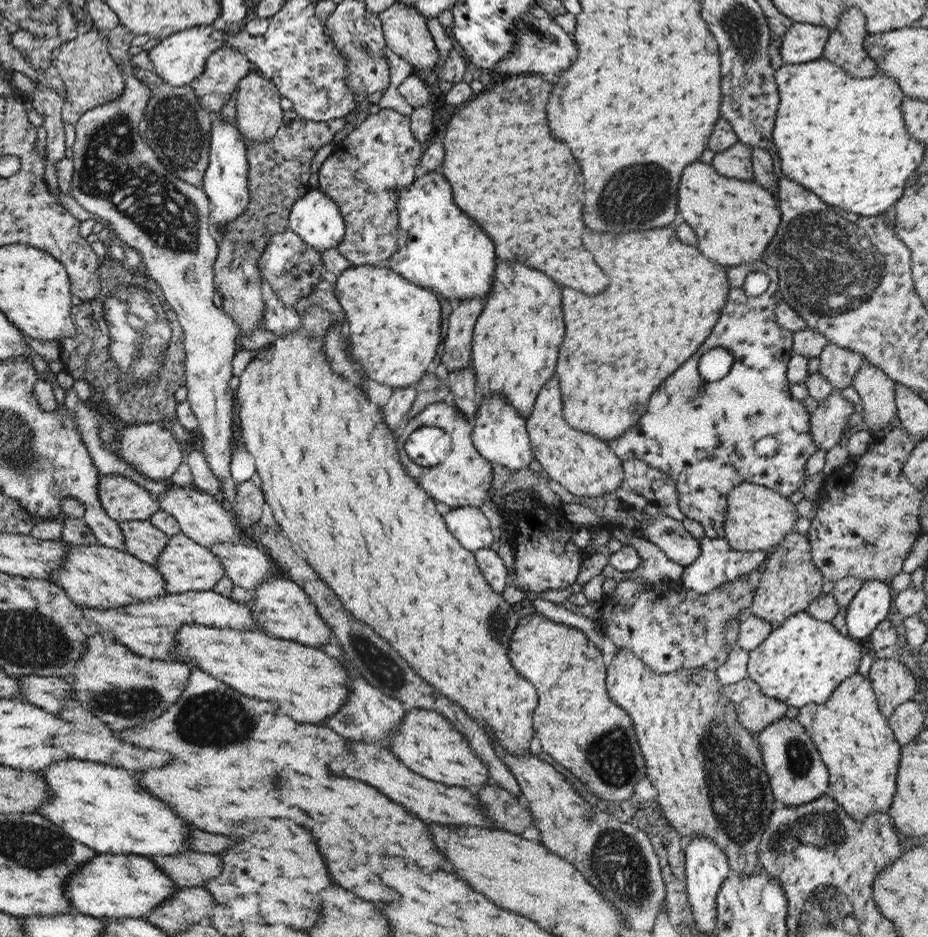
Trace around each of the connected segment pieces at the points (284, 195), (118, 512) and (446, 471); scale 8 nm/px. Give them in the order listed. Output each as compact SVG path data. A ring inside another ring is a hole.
M292 109L283 111L282 121L273 134L271 141L263 143L247 143L245 146L245 156L247 161L247 210L243 210L231 222L227 222L219 230L219 239L217 243L217 254L213 262L213 285L214 290L218 292L221 298L222 309L229 314L231 320L239 326L242 336L251 334L261 326L263 320L263 303L261 299L261 276L258 268L259 256L266 247L269 237L273 234L279 234L287 229L288 214L292 204L303 196L309 189L307 180L309 180L309 163L316 151L332 141L332 136L338 130L341 130L345 124L344 118L326 120L325 122L315 122L303 120L297 116Z
M118 474L100 475L98 479L97 497L99 505L103 508L108 518L117 522L121 521L148 521L149 516L158 512L158 505L145 489L134 484L127 477Z
M448 401L428 404L421 412L412 416L397 437L397 452L405 472L417 482L417 485L433 500L453 508L481 507L487 500L492 479L492 465L475 450L471 440L472 426L463 412L449 404ZM419 427L437 427L450 436L450 446L443 462L430 467L415 466L403 454L405 439Z

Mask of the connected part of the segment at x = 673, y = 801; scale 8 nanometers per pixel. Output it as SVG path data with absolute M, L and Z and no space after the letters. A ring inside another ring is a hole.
M619 648L606 670L605 686L607 696L631 718L647 780L657 790L656 803L667 822L680 838L705 836L717 844L728 859L731 872L753 874L757 870L761 835L770 820L775 798L760 751L753 745L752 735L737 722L733 704L719 692L721 684L715 669L681 668L655 674L629 650Z

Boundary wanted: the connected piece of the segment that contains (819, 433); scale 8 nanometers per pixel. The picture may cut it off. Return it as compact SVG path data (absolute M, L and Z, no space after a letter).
M832 389L810 413L809 434L817 449L826 452L833 448L840 439L844 423L857 410L856 406L843 398L841 390Z

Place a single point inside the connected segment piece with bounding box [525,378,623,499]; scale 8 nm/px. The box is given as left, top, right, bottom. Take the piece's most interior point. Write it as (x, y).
(583, 465)

